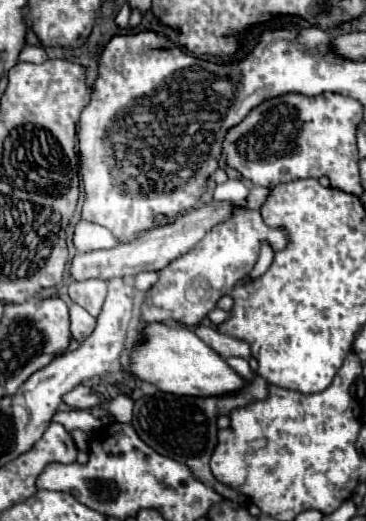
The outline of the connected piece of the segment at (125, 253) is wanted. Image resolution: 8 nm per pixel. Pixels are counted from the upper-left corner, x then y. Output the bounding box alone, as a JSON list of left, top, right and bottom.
[71,200,237,280]

